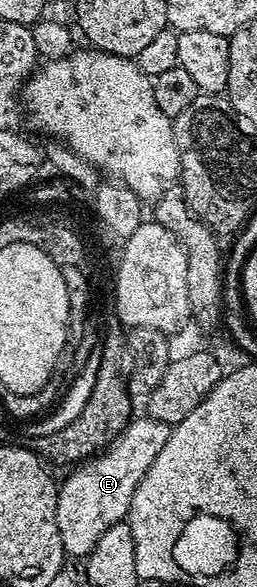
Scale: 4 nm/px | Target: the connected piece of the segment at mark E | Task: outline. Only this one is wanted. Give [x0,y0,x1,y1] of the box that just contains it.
[56,414,172,557]

